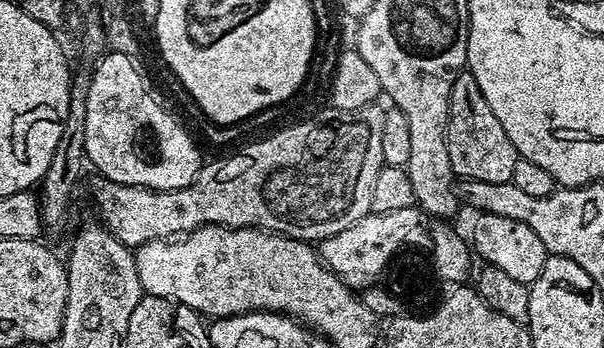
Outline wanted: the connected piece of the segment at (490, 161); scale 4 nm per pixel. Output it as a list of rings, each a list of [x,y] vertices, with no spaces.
[[[467,70],[456,77],[450,90],[448,103],[448,132],[446,134],[450,166],[457,177],[478,182],[509,182],[514,174],[514,162],[518,159],[502,122],[494,118],[494,110],[486,103],[474,74]]]

